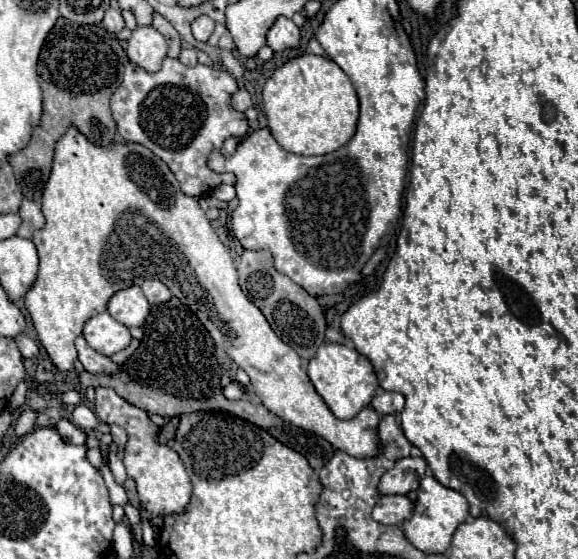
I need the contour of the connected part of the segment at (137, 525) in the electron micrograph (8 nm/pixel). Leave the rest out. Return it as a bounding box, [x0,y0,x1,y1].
[125,504,141,542]

